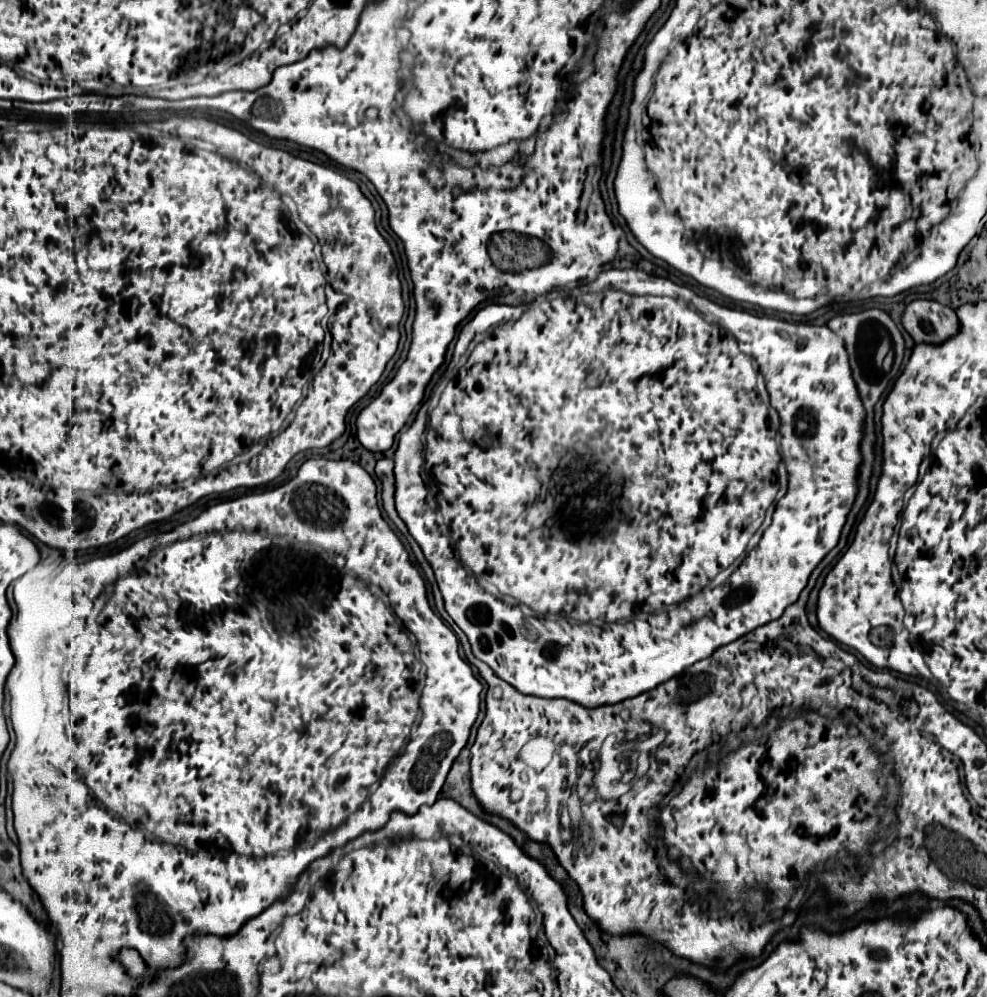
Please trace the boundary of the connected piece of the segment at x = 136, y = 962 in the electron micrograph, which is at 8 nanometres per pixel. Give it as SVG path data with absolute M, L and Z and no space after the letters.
M125 949L125 951L121 951L119 959L121 959L121 963L125 965L125 971L127 971L129 975L135 975L135 977L139 977L139 975L147 975L147 967L143 965L143 959L141 959L133 949Z

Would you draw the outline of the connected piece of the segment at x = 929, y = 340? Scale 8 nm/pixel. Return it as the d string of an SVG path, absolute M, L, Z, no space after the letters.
M913 301L903 313L903 327L915 343L939 345L955 335L959 329L959 317L955 315L955 309L937 301Z

